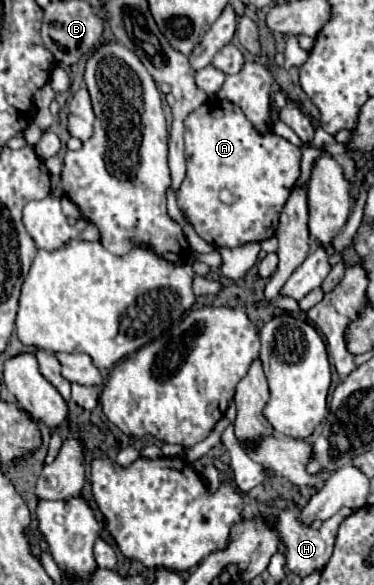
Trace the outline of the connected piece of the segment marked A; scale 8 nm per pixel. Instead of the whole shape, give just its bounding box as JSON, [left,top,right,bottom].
[177,101,301,247]

